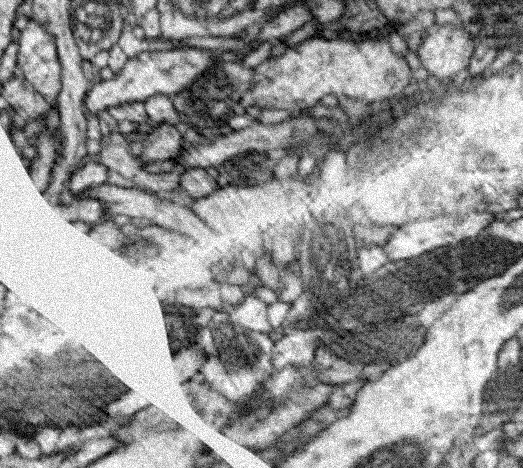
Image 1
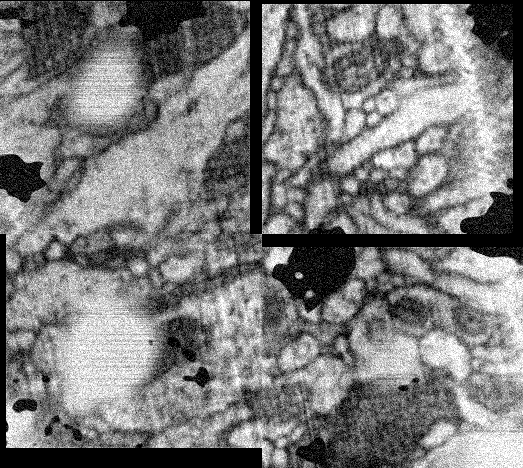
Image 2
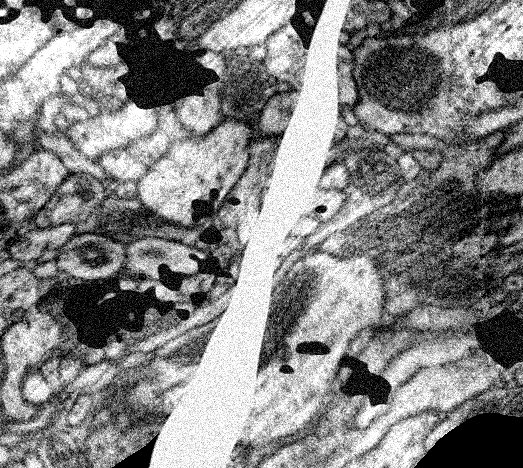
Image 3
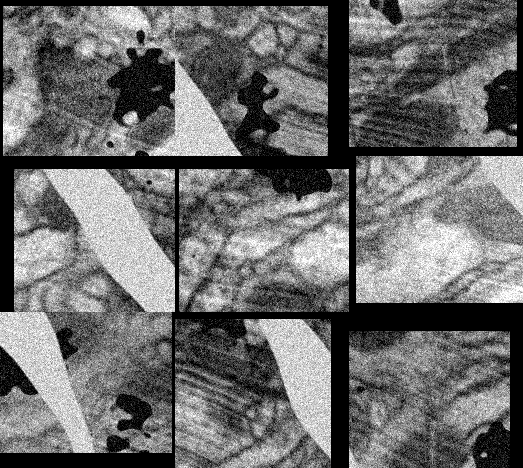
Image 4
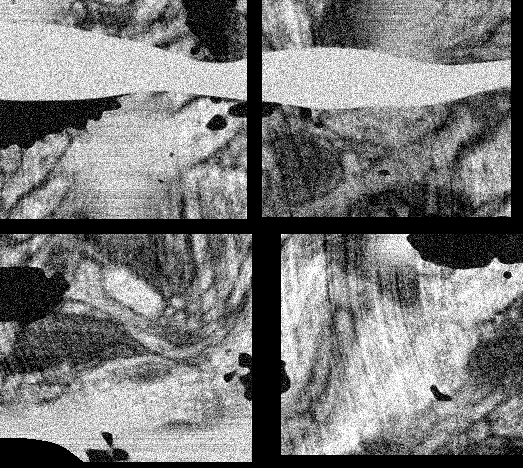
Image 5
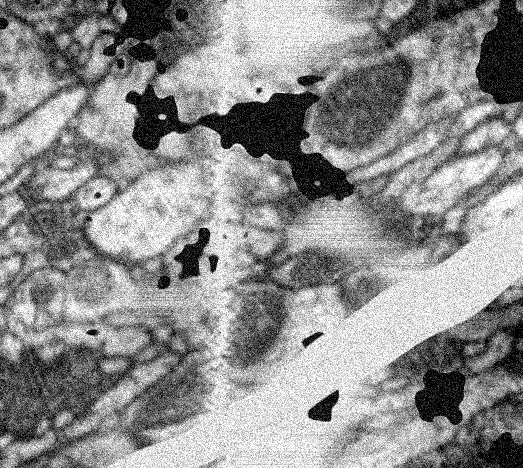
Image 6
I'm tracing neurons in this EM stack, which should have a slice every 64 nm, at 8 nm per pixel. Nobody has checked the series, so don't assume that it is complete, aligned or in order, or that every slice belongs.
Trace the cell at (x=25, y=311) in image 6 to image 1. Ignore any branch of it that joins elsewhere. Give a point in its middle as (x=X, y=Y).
(x=18, y=324)

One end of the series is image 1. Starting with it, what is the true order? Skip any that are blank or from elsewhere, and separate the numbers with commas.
1, 2, 5, 4, 3, 6

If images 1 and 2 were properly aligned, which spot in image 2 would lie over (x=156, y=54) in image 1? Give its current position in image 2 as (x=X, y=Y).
(x=436, y=88)

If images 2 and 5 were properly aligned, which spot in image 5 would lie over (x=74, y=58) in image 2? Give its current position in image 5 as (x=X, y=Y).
(x=319, y=196)

